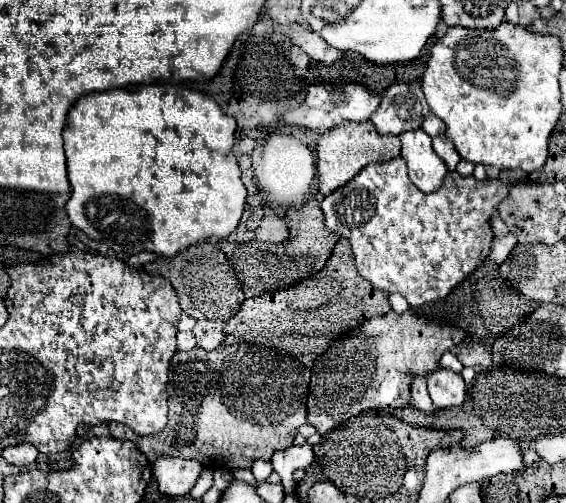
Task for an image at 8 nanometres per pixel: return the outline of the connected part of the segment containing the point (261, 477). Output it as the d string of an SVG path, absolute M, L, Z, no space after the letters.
M255 461L255 463L253 463L253 467L251 467L251 471L253 471L253 475L255 475L257 483L263 483L263 481L267 481L267 477L271 475L273 467L271 467L271 463L269 463L269 461Z

